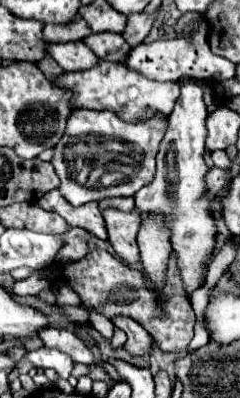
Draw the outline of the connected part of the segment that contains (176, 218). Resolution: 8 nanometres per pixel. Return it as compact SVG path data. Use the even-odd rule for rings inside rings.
M181 79L181 97L169 117L161 149L157 153L157 173L155 179L137 191L135 209L149 215L165 217L165 227L171 231L169 241L177 257L179 275L183 281L185 295L191 297L193 291L205 285L207 265L215 253L217 225L211 211L211 201L207 199L205 175L209 167L205 165L205 139L207 139L207 107L203 103L203 87L193 83L193 79Z

